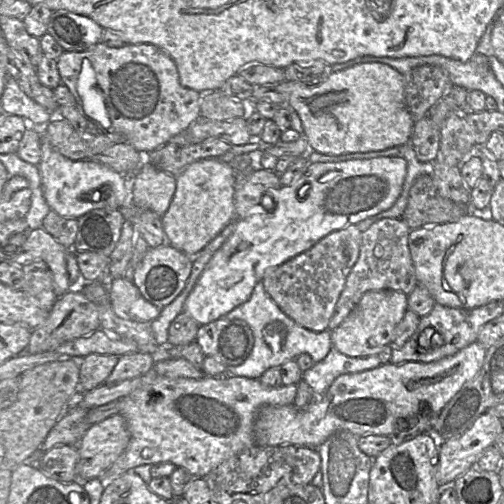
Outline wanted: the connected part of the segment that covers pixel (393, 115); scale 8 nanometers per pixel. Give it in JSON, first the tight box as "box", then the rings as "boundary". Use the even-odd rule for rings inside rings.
{"box":[284,63,413,155],"boundary":[[[364,63],[332,72],[319,85],[304,85],[284,80],[288,107],[295,110],[303,124],[303,135],[310,150],[328,155],[364,153],[400,147],[411,140],[413,118],[407,108],[404,94],[404,75],[382,63]]]}

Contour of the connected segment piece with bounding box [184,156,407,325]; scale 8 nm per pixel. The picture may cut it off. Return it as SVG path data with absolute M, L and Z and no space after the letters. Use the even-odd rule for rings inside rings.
M401 156L342 162L317 162L311 163L304 173L290 185L269 189L265 195L272 197L275 208L272 211L267 211L260 203L248 211L248 216L237 221L235 231L206 264L186 299L184 312L200 325L209 324L224 317L250 299L255 285L263 280L269 269L309 250L330 233L349 225L357 225L366 218L391 208L401 193L406 174L407 161Z

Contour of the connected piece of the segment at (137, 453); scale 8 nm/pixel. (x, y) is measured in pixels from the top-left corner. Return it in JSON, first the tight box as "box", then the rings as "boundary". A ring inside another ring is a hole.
{"box":[97,376,296,483],"boundary":[[[205,376],[201,379],[158,377],[154,383],[137,389],[118,401],[120,415],[125,418],[130,432],[130,442],[122,455],[97,479],[108,483],[137,466],[165,462],[184,468],[193,477],[203,478],[223,461],[256,445],[254,423],[263,405],[294,404],[296,393],[295,384],[274,388],[264,385],[260,379],[245,377]]]}

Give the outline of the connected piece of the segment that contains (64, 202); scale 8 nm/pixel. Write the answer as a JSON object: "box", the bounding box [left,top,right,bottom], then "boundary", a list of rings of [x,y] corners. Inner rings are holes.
{"box":[37,139,133,219],"boundary":[[[43,139],[41,150],[42,158],[37,168],[40,172],[43,195],[50,209],[59,215],[66,218],[78,219],[94,209],[110,208],[119,210],[133,205],[131,179],[127,179],[124,175],[96,161],[71,160],[55,150],[48,142],[44,142]],[[98,190],[101,194],[99,197],[101,201],[94,202],[91,199],[91,195]]]}

